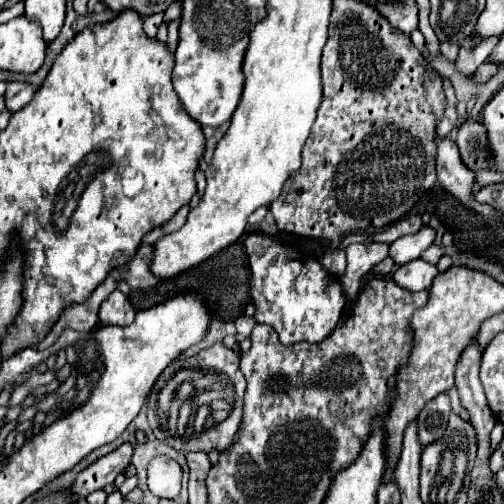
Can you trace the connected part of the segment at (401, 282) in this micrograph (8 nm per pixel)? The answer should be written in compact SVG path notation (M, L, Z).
M422 258L412 260L404 266L400 266L392 278L398 286L402 286L404 290L412 290L412 292L420 292L420 290L428 290L432 280L438 276L438 268L434 264L424 262Z

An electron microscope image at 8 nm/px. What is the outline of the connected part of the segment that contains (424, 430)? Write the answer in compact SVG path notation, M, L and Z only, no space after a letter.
M446 394L436 396L434 400L430 400L422 408L422 412L420 412L418 420L416 420L418 440L420 440L422 446L428 446L428 444L432 444L432 442L436 442L436 440L440 440L444 436L444 430L448 428L450 412L452 412L450 410L450 400L448 400Z

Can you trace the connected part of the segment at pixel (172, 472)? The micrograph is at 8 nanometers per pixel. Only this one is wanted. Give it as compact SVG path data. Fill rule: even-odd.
M156 456L148 464L148 488L158 498L178 498L182 468L168 456Z

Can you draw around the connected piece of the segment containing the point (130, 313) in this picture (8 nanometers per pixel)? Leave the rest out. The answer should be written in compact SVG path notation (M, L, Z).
M114 290L102 304L100 304L100 322L102 324L116 324L116 326L128 326L134 322L136 310L128 302L128 298Z

